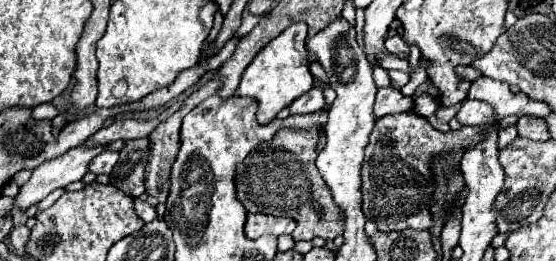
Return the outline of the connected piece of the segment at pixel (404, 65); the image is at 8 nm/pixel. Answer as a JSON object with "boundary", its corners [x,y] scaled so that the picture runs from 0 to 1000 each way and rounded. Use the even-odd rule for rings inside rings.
{"boundary":[[[696,199],[696,215],[689,215],[685,253],[689,253],[692,268],[710,261],[710,268],[725,268],[725,276],[732,276],[732,284],[739,284],[739,276],[743,276],[743,261],[736,253],[736,238],[732,238],[732,230],[721,230],[721,222],[714,222],[714,215],[700,207],[700,199]]]}

